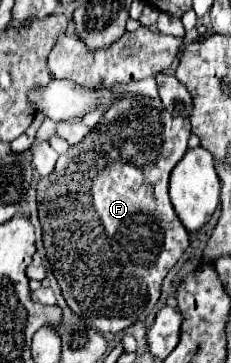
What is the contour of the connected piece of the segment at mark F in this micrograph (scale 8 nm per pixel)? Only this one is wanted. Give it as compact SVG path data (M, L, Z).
M134 96L120 98L106 110L106 114L102 116L100 128L98 130L90 130L90 134L84 136L82 142L72 144L68 148L68 152L58 158L52 174L38 182L38 188L36 188L38 218L40 218L40 224L42 224L42 240L44 240L48 262L52 264L52 274L58 280L58 286L60 286L62 296L64 296L66 304L70 306L70 310L74 314L78 314L86 324L90 324L92 328L96 328L96 330L100 330L104 334L106 332L116 334L116 332L128 328L134 322L146 320L146 316L152 312L152 308L156 306L156 302L160 298L160 286L162 286L164 276L176 264L176 260L184 254L184 250L190 246L188 232L186 232L184 224L180 222L180 218L176 216L176 212L174 212L174 208L170 204L170 198L168 198L168 178L170 178L172 168L186 154L188 136L190 136L190 120L188 118L176 118L176 116L168 114L164 110L160 98L148 98L148 96L144 96L142 100L138 100Z

